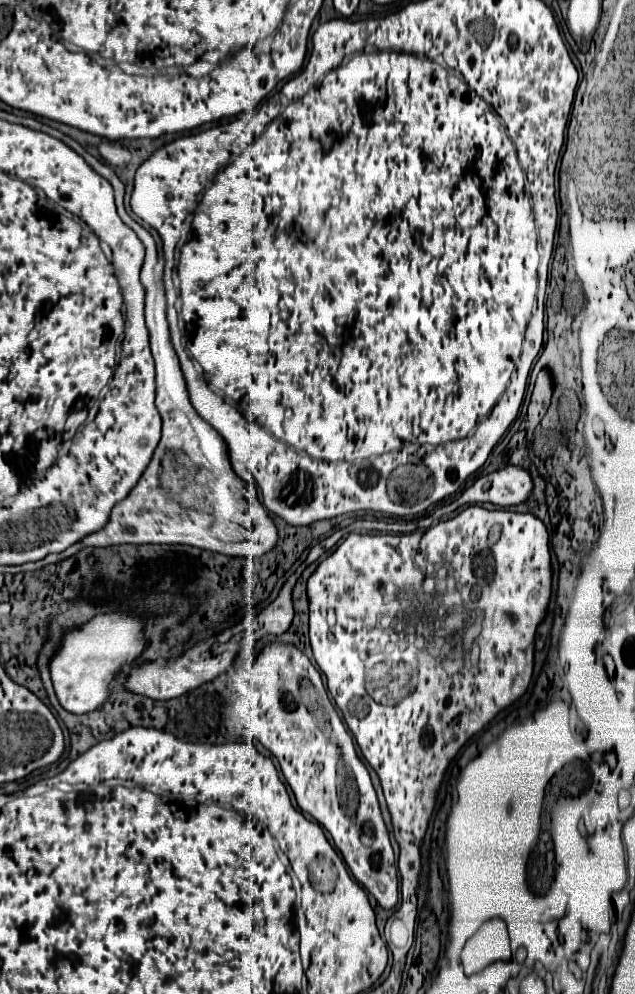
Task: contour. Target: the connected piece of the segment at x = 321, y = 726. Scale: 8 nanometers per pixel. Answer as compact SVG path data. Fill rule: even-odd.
M272 643L264 647L254 661L238 659L228 675L232 677L234 697L228 699L226 719L246 727L248 733L278 759L298 807L332 835L354 879L368 889L382 907L394 907L398 903L398 869L376 791L368 769L358 759L353 737L330 703L322 677L310 659L294 645ZM340 767L346 767L348 799L338 795Z

